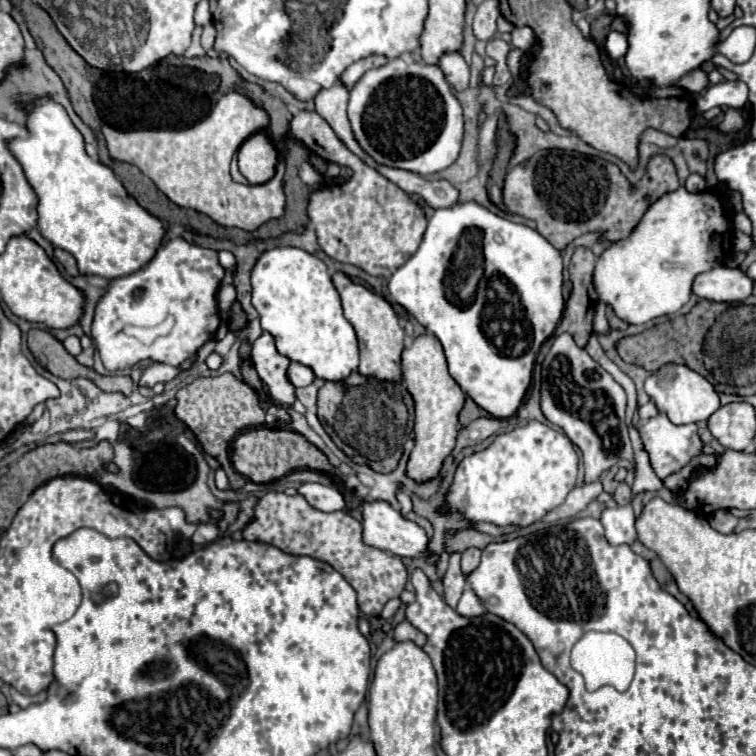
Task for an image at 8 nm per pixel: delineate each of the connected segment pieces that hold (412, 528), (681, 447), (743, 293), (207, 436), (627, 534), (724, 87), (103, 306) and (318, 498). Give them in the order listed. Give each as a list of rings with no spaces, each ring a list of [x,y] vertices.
[[[374,500],[374,502],[364,502],[362,504],[362,540],[364,544],[368,546],[374,546],[378,550],[384,550],[384,552],[392,552],[396,556],[408,556],[408,558],[418,558],[418,556],[424,556],[426,550],[428,550],[428,538],[426,538],[426,532],[400,516],[398,510],[394,510],[388,502],[384,500]]]
[[[660,412],[658,416],[650,418],[646,424],[642,424],[638,428],[640,432],[640,440],[642,440],[642,446],[644,450],[648,452],[648,458],[650,458],[650,464],[652,464],[652,470],[656,472],[656,476],[660,480],[664,480],[666,476],[674,474],[674,472],[680,472],[686,464],[690,464],[690,460],[694,460],[696,456],[702,456],[704,454],[704,442],[702,438],[698,436],[698,430],[696,430],[696,424],[684,424],[684,426],[676,426],[670,422],[670,418]]]
[[[718,266],[696,276],[694,294],[712,302],[742,302],[752,294],[754,282],[740,268]]]
[[[228,372],[214,378],[196,378],[194,382],[190,382],[188,386],[176,392],[174,416],[194,432],[204,452],[220,462],[222,470],[230,478],[232,490],[240,490],[246,484],[246,480],[242,474],[234,470],[232,460],[228,456],[228,448],[230,448],[230,442],[242,430],[262,426],[262,406],[260,406],[258,392]]]
[[[614,506],[614,508],[606,508],[602,512],[600,518],[604,530],[606,530],[606,540],[612,546],[618,544],[628,544],[632,546],[638,538],[636,534],[636,516],[632,506]]]
[[[740,80],[736,82],[722,82],[722,84],[714,84],[708,86],[700,98],[696,100],[698,110],[706,112],[710,108],[714,108],[714,102],[724,102],[730,108],[742,110],[748,104],[748,88],[746,84],[742,84]]]
[[[176,238],[162,244],[156,256],[138,272],[112,280],[106,294],[96,306],[92,322],[92,338],[106,370],[124,370],[134,366],[138,360],[154,360],[178,366],[184,364],[190,356],[194,356],[208,340],[214,338],[220,326],[220,308],[216,292],[222,284],[224,274],[226,272],[218,262],[218,254],[214,250],[200,248],[196,244],[188,244],[182,238]]]
[[[302,484],[298,488],[298,494],[302,494],[312,508],[322,512],[336,512],[344,508],[342,494],[328,484]]]

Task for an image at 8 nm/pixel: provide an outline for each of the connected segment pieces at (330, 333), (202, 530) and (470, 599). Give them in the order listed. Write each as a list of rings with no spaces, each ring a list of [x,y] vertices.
[[[292,246],[272,248],[264,252],[252,270],[252,304],[260,314],[262,328],[274,336],[278,352],[290,358],[292,362],[300,362],[312,368],[316,378],[328,382],[346,380],[346,376],[350,376],[350,372],[358,368],[356,332],[342,314],[342,302],[338,290],[334,288],[332,276],[320,258]]]
[[[208,522],[208,524],[200,524],[200,526],[198,526],[198,530],[196,530],[194,536],[192,536],[192,542],[204,546],[204,544],[214,542],[216,538],[218,538],[218,526],[212,524],[212,522]]]
[[[468,588],[468,590],[464,590],[464,594],[462,594],[460,602],[458,602],[456,612],[460,616],[474,618],[474,616],[482,616],[486,610],[484,610],[484,604],[478,600],[478,596],[474,596],[474,592]]]

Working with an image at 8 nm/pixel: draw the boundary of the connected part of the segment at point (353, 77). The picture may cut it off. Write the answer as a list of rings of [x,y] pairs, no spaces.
[[[384,56],[362,58],[362,60],[354,62],[350,68],[346,68],[346,72],[342,72],[340,80],[342,80],[342,84],[346,84],[346,90],[350,90],[370,68],[380,68],[382,64],[386,64],[386,58]]]

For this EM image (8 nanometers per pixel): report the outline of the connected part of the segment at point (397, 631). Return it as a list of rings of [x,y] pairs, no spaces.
[[[400,622],[396,628],[394,628],[394,640],[396,642],[406,642],[406,640],[410,640],[410,642],[414,642],[414,644],[418,644],[418,646],[424,646],[424,642],[426,642],[426,636],[420,632],[420,630],[416,630],[410,622]]]

